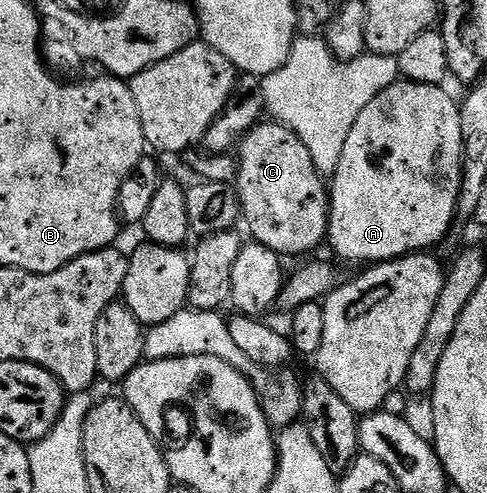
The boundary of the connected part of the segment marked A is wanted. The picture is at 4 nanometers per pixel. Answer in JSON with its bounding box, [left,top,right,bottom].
[326,80,463,264]

